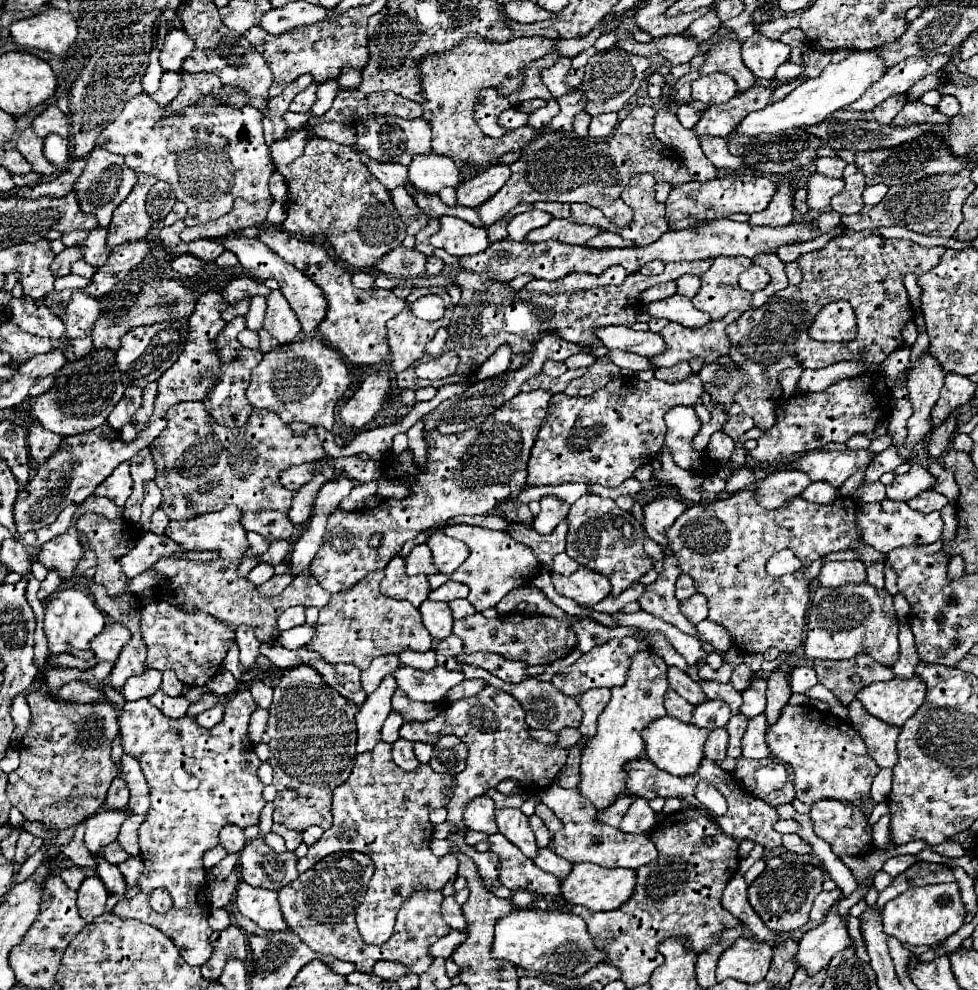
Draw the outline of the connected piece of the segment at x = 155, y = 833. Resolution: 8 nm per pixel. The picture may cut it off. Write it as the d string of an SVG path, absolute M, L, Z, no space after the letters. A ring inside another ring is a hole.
M240 682L238 690L224 702L224 716L214 728L202 728L194 718L166 718L146 698L126 702L118 718L122 730L124 752L132 754L146 776L150 790L148 820L140 826L140 850L146 872L138 884L142 892L132 900L120 900L114 914L134 918L156 926L166 934L182 958L190 966L204 966L212 956L206 902L206 872L202 854L218 844L218 834L226 824L240 828L258 824L264 808L262 782L256 772L260 758L254 754L254 744L248 738L248 720L256 710L248 684ZM156 888L166 888L174 900L172 908L156 914L149 906L149 894Z

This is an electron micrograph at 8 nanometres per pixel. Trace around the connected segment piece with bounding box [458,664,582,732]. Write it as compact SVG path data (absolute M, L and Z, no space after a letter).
M458 664L458 666L466 674L466 678L482 678L486 684L494 684L496 688L512 694L522 704L522 708L526 712L526 724L534 730L554 730L554 732L558 732L566 726L578 728L580 722L582 722L582 708L576 704L576 700L558 692L550 682L540 682L536 678L526 678L520 684L508 684L508 682L502 682L500 678L494 678L490 672L482 670L482 668L466 666L466 664Z

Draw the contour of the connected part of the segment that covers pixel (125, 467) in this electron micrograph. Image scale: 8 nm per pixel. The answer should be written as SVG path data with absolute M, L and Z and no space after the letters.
M130 462L121 463L112 474L94 490L96 496L106 496L116 502L116 506L124 506L132 493L133 481L130 475Z

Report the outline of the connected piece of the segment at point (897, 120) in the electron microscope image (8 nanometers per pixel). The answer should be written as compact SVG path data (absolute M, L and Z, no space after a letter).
M920 100L907 102L903 109L893 119L894 126L905 126L912 123L944 124L950 118L938 112L936 108L923 104Z

